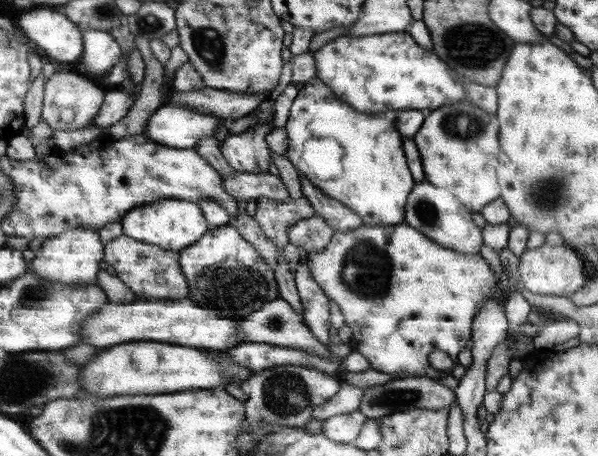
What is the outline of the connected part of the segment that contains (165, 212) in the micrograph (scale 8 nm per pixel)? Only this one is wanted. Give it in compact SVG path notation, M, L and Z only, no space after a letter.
M163 199L147 203L128 211L121 222L123 234L142 243L152 244L173 253L180 253L185 248L199 242L211 230L199 203L192 200Z

